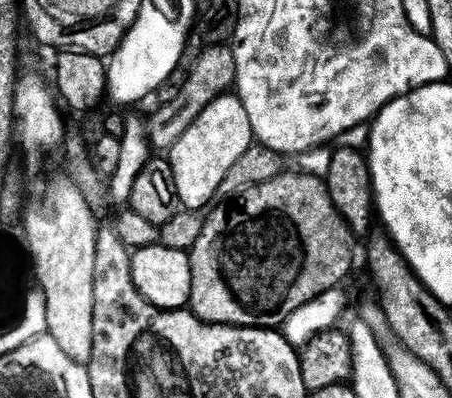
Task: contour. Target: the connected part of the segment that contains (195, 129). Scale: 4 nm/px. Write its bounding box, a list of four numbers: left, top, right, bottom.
[167,95,254,209]

